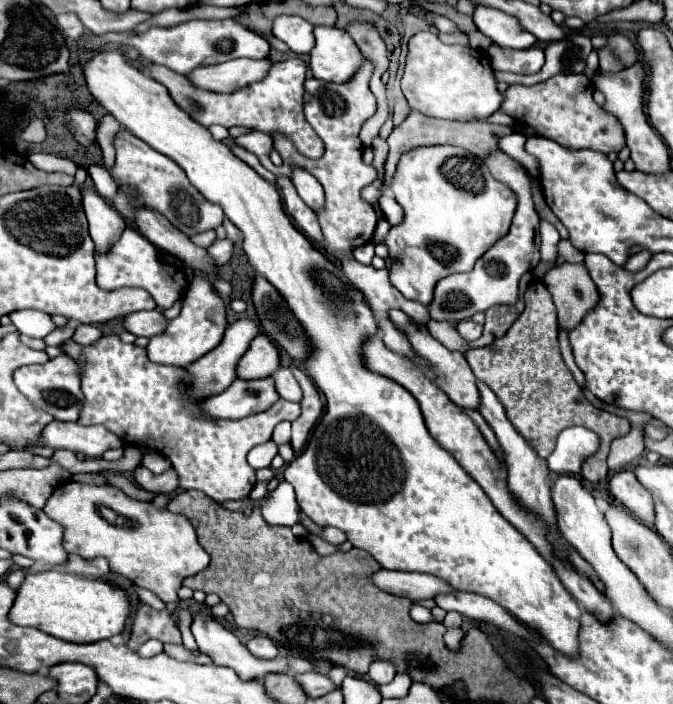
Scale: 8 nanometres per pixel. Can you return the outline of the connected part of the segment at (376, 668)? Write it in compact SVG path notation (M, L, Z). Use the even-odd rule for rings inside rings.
M376 660L376 662L370 666L368 676L370 676L370 680L372 680L374 684L378 684L378 686L388 684L388 682L392 682L392 678L394 678L394 666L392 666L390 662Z

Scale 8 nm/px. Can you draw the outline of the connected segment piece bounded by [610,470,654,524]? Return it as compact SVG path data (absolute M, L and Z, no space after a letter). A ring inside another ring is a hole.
M620 470L610 476L610 492L614 498L618 498L624 508L634 512L642 522L652 524L654 520L654 504L650 500L650 494L642 488L642 484L636 480L632 470Z

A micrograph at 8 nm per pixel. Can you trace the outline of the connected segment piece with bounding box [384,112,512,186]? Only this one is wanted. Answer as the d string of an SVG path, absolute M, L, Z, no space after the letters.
M410 112L410 116L392 130L392 134L388 136L388 158L386 158L386 176L384 182L386 186L390 184L390 178L396 172L398 160L402 158L402 154L418 148L418 146L438 146L438 144L450 144L450 146L458 146L458 148L466 148L472 156L478 156L480 160L486 160L492 152L498 150L498 140L502 136L512 134L512 128L508 126L498 126L498 124L486 124L480 120L470 120L470 122L450 122L450 120L436 120L436 118L426 118L420 112Z

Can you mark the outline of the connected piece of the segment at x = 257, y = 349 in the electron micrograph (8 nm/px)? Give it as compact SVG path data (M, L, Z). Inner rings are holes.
M260 334L250 342L250 348L242 356L242 360L238 360L236 376L242 380L268 378L278 366L278 348L272 344L270 338Z

